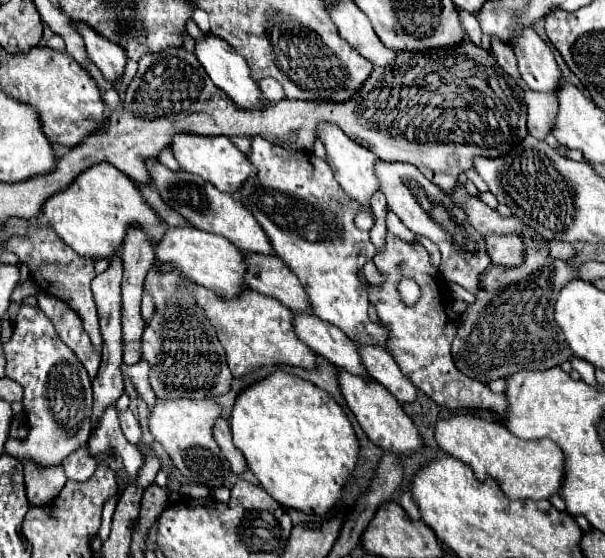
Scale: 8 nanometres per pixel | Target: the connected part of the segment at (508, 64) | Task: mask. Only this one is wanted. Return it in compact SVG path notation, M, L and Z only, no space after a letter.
M493 38L493 40L491 40L491 50L493 50L495 60L499 62L499 66L501 66L507 74L511 74L515 80L519 80L521 74L519 74L519 70L517 70L517 58L515 58L515 54L513 54L513 48L507 46L507 44L503 44L499 38Z

